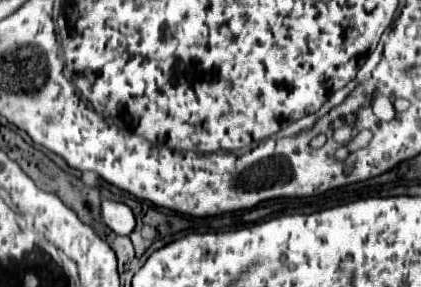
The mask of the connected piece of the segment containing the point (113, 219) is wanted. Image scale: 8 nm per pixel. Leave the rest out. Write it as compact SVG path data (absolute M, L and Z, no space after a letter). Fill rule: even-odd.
M105 200L103 202L103 222L121 236L129 236L135 228L135 218L133 212L127 204L121 202L113 202L113 200Z

